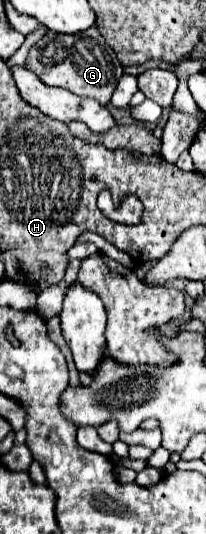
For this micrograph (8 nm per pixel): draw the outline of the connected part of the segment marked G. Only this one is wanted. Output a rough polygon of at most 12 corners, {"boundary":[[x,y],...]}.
{"boundary":[[96,26],[46,32],[26,68],[110,102],[124,74]]}

